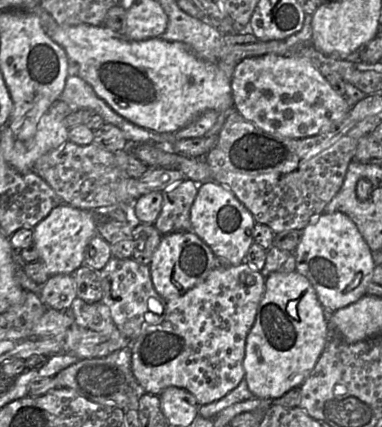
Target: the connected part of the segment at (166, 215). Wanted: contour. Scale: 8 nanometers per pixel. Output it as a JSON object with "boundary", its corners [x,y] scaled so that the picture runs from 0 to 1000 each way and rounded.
{"boundary":[[[482,417],[453,438],[421,450],[424,485],[403,532],[427,550],[500,541],[497,489],[521,436]]]}

